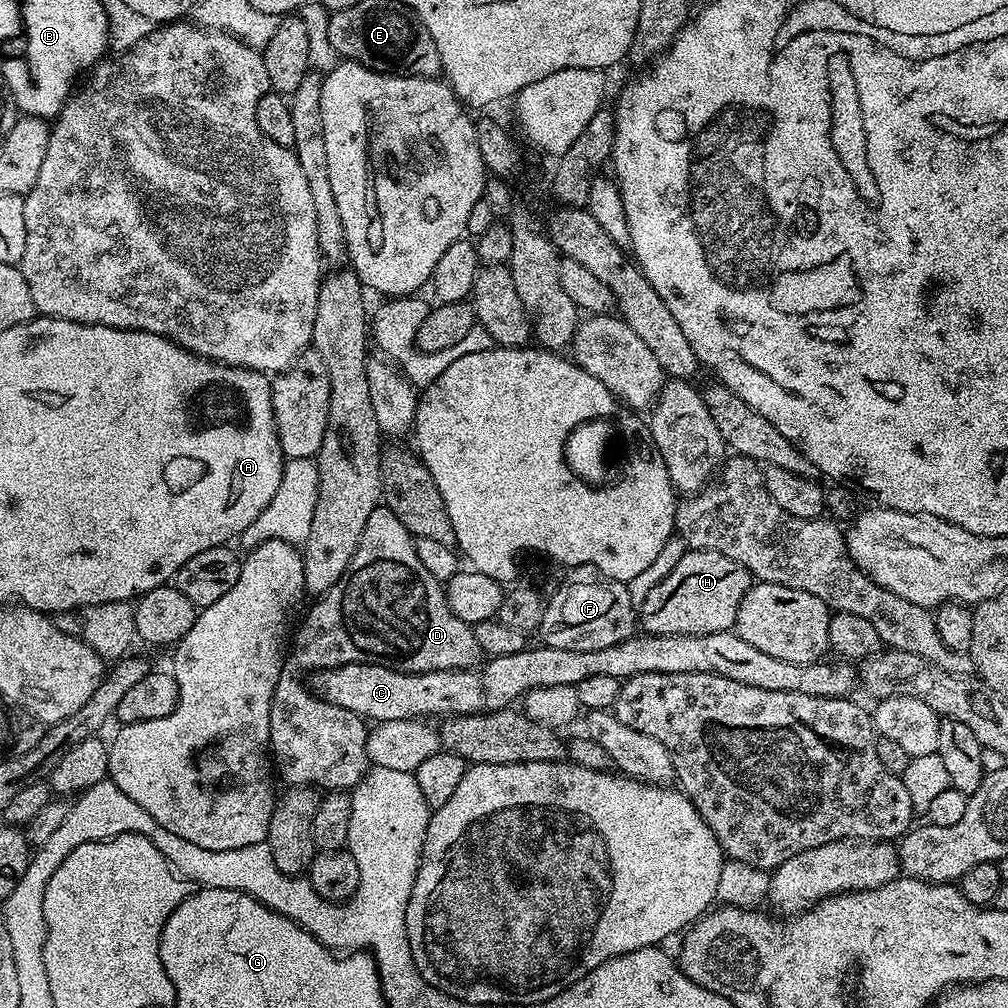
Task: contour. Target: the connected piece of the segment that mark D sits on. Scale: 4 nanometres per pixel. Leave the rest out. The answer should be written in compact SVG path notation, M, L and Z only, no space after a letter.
M377 510L370 514L370 522L366 522L366 530L362 530L360 549L354 554L354 558L350 562L348 569L345 570L344 576L338 578L338 582L334 582L334 586L330 586L330 590L319 597L315 603L316 605L305 614L304 621L300 624L300 629L297 632L295 629L294 640L296 636L296 645L293 648L291 645L290 648L290 660L292 656L293 662L300 668L323 670L326 668L337 668L343 664L374 664L398 669L400 672L438 672L444 669L472 670L481 663L482 653L478 646L478 638L473 625L462 622L462 618L458 618L452 613L441 581L436 580L434 574L430 574L430 570L426 570L426 566L422 566L422 562L416 553L412 533L406 530L406 526L402 526L402 522L398 522L398 518L393 512Z

